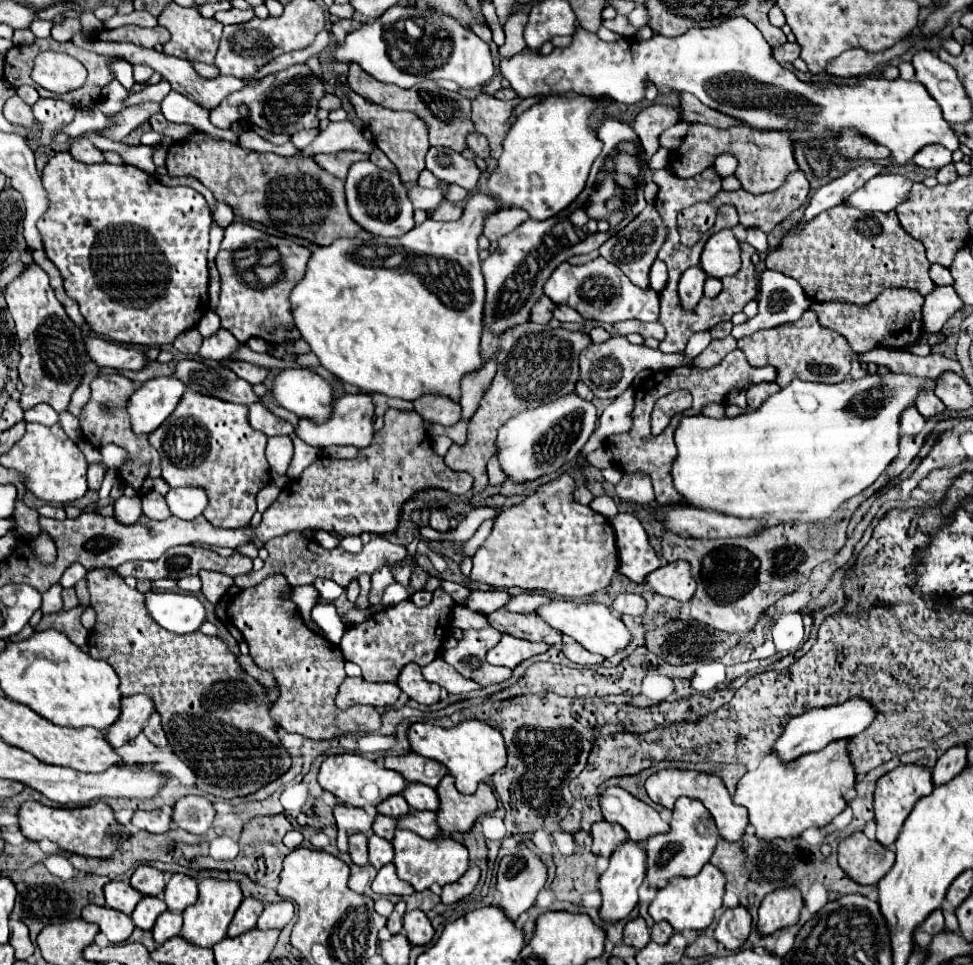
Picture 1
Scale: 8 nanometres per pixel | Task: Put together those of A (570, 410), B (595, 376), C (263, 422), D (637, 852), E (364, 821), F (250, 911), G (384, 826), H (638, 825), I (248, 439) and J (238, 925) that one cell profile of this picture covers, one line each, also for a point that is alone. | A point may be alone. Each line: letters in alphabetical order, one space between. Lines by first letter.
A
B
C
D
E
F J
G
H
I

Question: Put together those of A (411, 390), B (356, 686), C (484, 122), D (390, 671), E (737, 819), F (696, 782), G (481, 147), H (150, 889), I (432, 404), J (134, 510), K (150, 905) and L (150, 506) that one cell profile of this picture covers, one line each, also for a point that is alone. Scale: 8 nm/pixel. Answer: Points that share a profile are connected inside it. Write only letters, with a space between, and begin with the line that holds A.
A
B
C
D
E F
G
H
I
J
K
L

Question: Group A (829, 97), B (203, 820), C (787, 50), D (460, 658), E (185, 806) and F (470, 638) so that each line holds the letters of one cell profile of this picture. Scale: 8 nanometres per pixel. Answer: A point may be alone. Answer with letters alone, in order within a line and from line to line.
A
B E
C
D F

